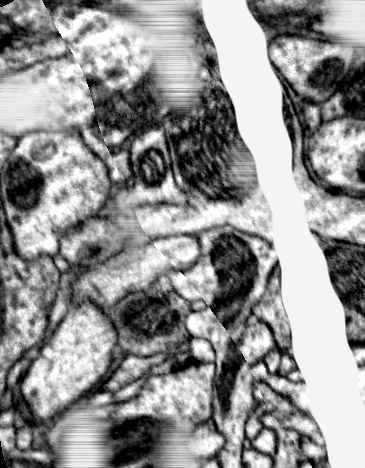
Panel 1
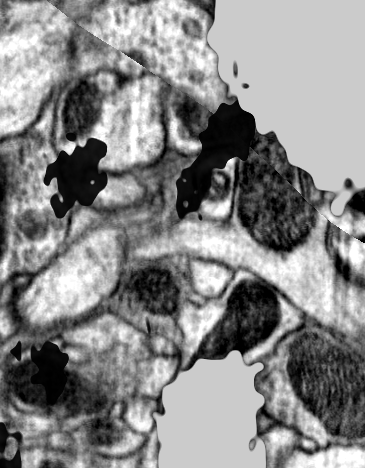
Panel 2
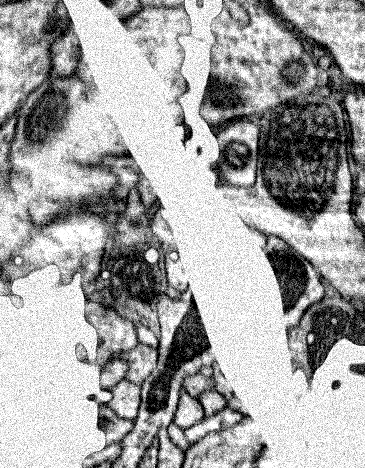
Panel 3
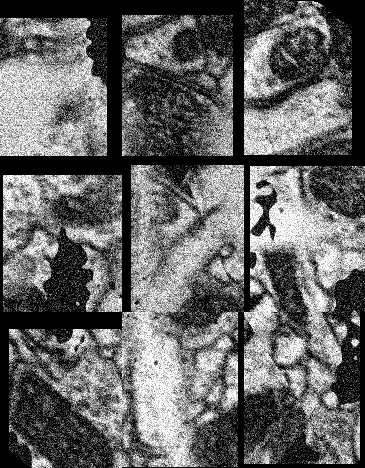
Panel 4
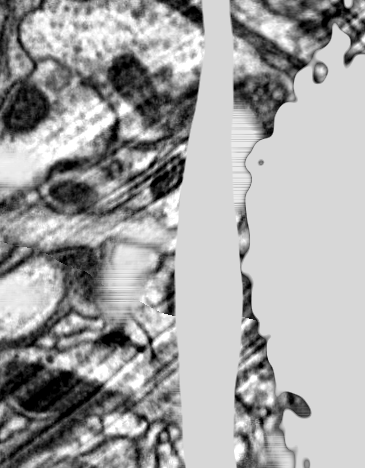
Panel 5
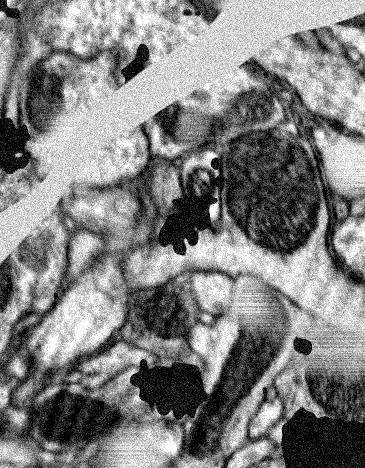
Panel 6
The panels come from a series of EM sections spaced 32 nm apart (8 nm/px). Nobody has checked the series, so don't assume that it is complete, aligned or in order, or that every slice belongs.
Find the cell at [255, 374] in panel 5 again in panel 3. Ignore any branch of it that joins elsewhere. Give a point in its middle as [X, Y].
[195, 387]

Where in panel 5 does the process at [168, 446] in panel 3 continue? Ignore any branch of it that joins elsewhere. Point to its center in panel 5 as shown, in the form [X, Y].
[169, 464]

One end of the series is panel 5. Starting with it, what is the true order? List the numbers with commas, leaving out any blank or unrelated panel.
5, 1, 4, 6, 2, 3

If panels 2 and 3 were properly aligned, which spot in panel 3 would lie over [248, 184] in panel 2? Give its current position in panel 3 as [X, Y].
[271, 154]

